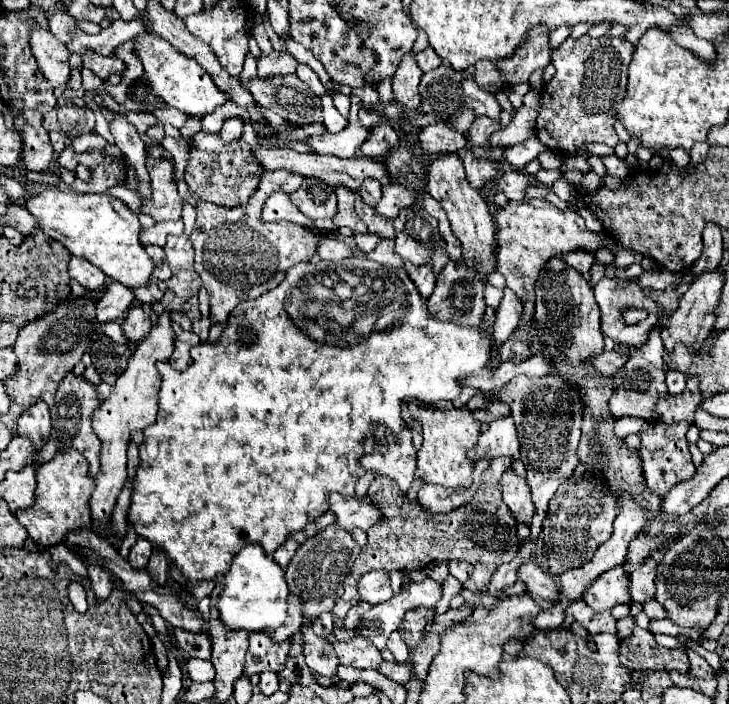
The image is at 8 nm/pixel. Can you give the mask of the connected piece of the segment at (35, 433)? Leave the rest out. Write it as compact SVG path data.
M36 402L28 408L28 412L22 412L18 418L18 426L14 428L18 436L26 436L34 440L34 448L44 448L50 438L50 412L44 402Z

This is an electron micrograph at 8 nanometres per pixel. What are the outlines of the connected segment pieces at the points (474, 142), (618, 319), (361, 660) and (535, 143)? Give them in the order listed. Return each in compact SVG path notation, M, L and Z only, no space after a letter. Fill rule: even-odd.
M486 116L476 118L474 124L472 124L470 130L468 130L468 148L478 146L478 148L488 150L488 148L490 148L490 142L488 142L490 134L500 129L501 124L499 122L490 120L490 118Z
M602 278L596 286L594 286L594 294L596 294L596 302L600 306L600 312L602 312L602 334L612 338L616 344L626 344L626 346L642 346L646 340L648 340L648 332L650 328L658 322L658 304L652 302L650 298L644 296L642 288L638 286L636 278L634 280L624 280L624 278ZM624 308L646 308L648 310L648 318L634 324L634 326L628 326L624 324L622 320L622 310Z
M356 634L348 642L334 642L332 644L340 664L356 666L356 668L378 668L382 664L380 650L362 634Z
M532 136L532 138L528 138L528 140L520 142L520 144L510 146L510 148L504 152L504 158L506 158L506 162L510 162L514 168L524 168L530 160L538 158L544 150L546 150L546 146L544 146L536 136Z

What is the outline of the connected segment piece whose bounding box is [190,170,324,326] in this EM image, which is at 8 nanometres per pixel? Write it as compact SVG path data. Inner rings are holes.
M272 170L260 176L258 190L254 192L254 196L250 196L250 200L244 206L222 208L212 202L204 200L198 202L196 228L190 234L190 240L194 244L196 254L194 262L196 272L202 278L204 288L208 290L210 296L210 318L214 324L226 326L230 312L246 298L248 288L252 288L252 298L258 298L264 292L276 288L286 276L288 268L292 268L298 262L306 262L316 254L324 238L322 232L286 220L264 222L260 218L262 206L274 190L298 190L302 180L304 178L300 174L290 174L286 170ZM224 248L250 248L250 250L242 252Z

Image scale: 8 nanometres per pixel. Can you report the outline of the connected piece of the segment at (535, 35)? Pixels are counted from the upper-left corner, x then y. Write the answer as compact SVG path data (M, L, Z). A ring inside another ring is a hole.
M538 26L530 30L530 38L522 44L522 48L516 50L514 56L498 60L496 68L502 72L502 78L506 84L514 86L520 82L528 82L534 70L544 68L550 64L548 60L548 32L544 26Z

